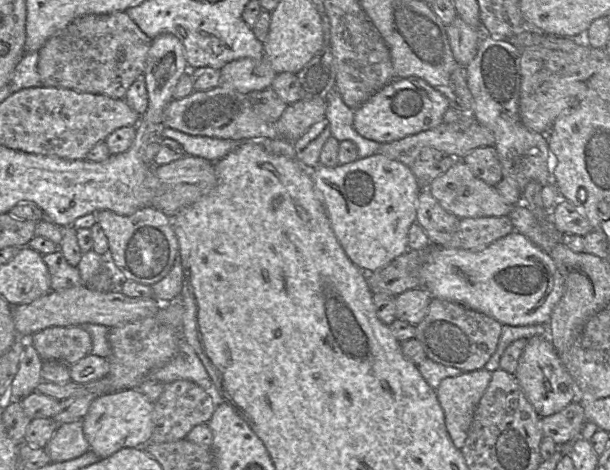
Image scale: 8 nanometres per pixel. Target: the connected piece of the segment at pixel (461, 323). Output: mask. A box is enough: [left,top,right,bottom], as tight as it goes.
[414,298,502,372]

